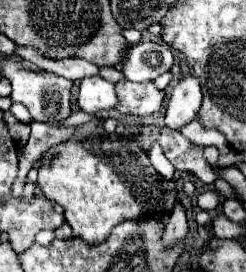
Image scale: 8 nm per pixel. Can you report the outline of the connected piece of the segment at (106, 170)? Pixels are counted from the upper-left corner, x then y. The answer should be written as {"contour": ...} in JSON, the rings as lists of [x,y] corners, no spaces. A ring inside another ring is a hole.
{"contour":[[[94,123],[80,125],[74,139],[60,143],[42,155],[38,167],[38,185],[42,193],[64,207],[66,223],[72,227],[74,237],[80,237],[90,247],[100,245],[112,233],[112,229],[124,221],[144,221],[158,219],[166,221],[172,207],[180,201],[180,189],[172,179],[164,179],[148,161],[148,153],[142,151],[132,137],[118,137],[116,133],[104,133],[102,127]]]}

